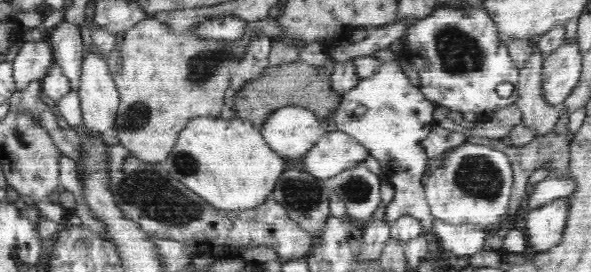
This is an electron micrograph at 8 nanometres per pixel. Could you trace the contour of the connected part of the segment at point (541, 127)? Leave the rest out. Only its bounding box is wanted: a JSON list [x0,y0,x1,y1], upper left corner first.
[517,41,559,137]

